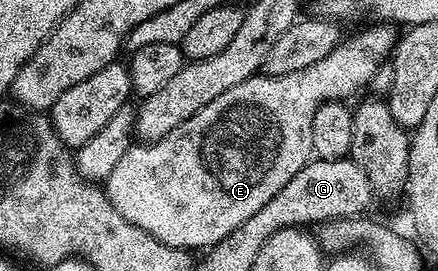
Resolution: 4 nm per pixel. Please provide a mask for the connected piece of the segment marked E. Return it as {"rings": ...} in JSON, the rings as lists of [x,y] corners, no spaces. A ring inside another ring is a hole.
{"rings":[[[390,23],[381,24],[372,26],[370,30],[360,30],[355,37],[348,39],[346,37],[340,40],[338,45],[332,51],[329,51],[328,55],[320,59],[319,62],[304,67],[303,70],[292,71],[291,74],[284,74],[279,77],[255,75],[244,79],[244,83],[237,83],[230,90],[224,91],[218,98],[212,99],[202,110],[196,111],[194,115],[180,123],[178,127],[164,135],[159,141],[131,144],[130,150],[124,155],[124,159],[120,159],[120,163],[116,163],[112,175],[108,175],[108,179],[104,182],[106,198],[112,203],[112,207],[116,207],[120,211],[120,215],[125,221],[140,227],[148,235],[160,239],[160,243],[165,245],[191,251],[202,251],[214,245],[220,239],[224,239],[229,233],[236,231],[236,227],[240,227],[246,219],[256,215],[256,211],[260,211],[260,207],[264,207],[264,203],[268,203],[268,199],[272,199],[272,195],[276,195],[276,191],[280,191],[280,187],[284,187],[284,183],[288,183],[288,179],[292,179],[292,175],[296,175],[296,171],[303,169],[306,162],[311,160],[313,147],[312,121],[317,109],[327,101],[341,102],[343,99],[348,99],[346,97],[352,96],[361,85],[362,88],[369,86],[370,80],[376,74],[377,69],[388,61],[388,58],[394,52],[396,42],[395,26]]]}

